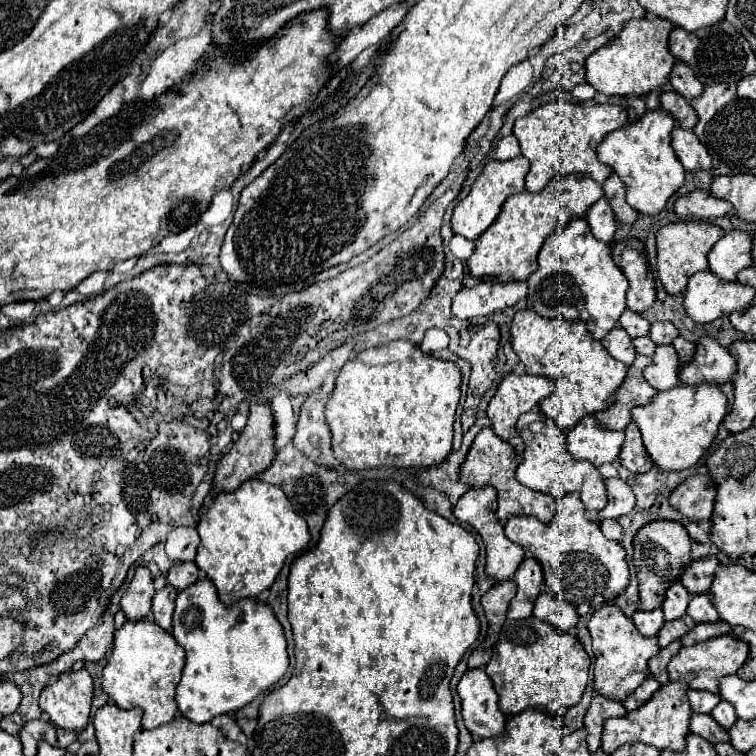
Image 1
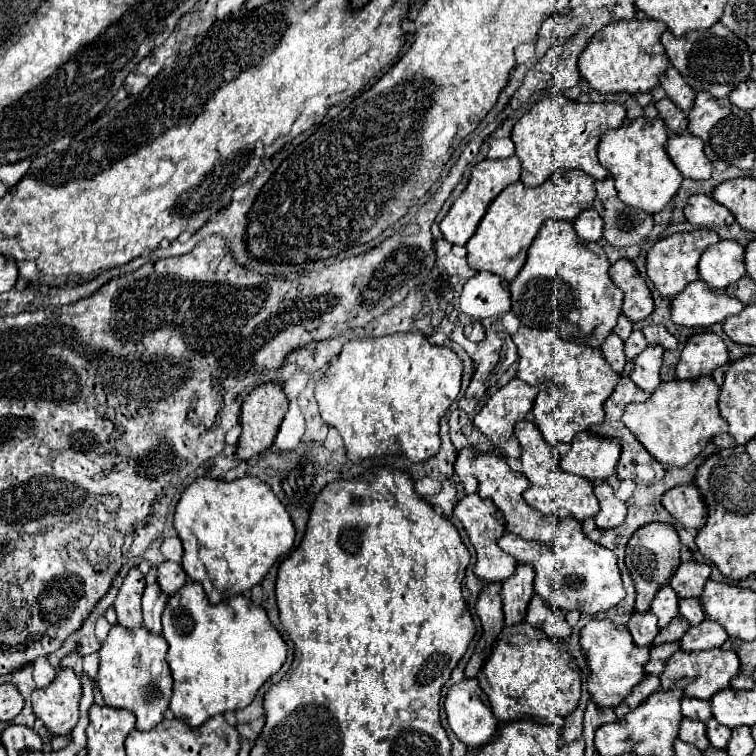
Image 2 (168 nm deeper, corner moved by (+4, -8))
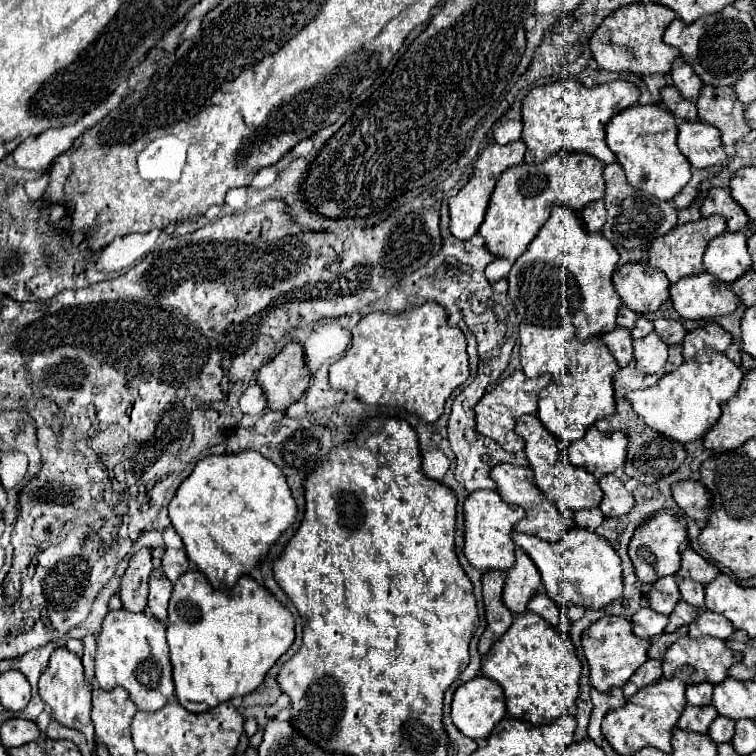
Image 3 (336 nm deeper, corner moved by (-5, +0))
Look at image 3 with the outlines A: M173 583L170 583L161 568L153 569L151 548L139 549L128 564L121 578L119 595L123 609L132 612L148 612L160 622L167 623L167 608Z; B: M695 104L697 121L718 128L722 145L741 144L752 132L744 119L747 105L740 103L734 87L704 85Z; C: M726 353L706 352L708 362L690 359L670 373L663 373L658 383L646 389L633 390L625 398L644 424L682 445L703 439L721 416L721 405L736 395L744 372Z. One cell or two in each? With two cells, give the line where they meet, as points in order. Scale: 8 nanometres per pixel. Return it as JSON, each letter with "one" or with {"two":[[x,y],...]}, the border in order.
{"A":{"two":[[153,569],[148,577],[147,611]]},"B":"one","C":"one"}

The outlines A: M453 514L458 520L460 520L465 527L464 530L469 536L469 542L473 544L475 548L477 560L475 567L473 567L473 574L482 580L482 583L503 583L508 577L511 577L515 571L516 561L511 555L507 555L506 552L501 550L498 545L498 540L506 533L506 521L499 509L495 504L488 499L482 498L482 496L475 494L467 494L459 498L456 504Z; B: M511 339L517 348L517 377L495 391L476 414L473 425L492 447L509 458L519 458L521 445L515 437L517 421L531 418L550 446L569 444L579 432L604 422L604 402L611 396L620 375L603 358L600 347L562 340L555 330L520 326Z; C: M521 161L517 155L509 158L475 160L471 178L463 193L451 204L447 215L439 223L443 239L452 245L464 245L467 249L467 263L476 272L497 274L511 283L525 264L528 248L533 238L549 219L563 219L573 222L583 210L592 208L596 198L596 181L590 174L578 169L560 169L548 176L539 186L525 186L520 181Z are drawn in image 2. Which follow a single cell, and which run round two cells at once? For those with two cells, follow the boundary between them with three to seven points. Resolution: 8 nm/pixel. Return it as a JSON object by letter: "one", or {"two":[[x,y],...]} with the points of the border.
{"A":"one","B":{"two":[[516,378],[518,377],[531,384],[542,384],[544,386],[534,398],[530,416]]},"C":{"two":[[519,181],[509,183],[488,204],[485,214],[478,222],[474,233],[463,244]]}}

